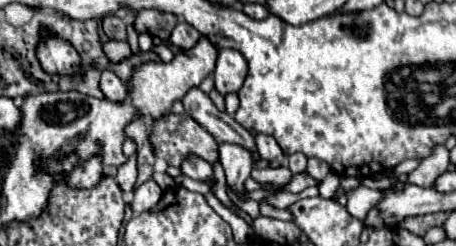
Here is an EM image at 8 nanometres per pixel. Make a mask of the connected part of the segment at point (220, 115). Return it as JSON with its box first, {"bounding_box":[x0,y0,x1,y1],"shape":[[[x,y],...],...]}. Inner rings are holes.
{"bounding_box":[183,87,259,161],"shape":[[[193,87],[183,97],[183,107],[203,129],[207,129],[215,137],[217,143],[223,141],[223,143],[243,145],[249,151],[253,151],[255,161],[259,159],[259,153],[255,149],[255,141],[253,141],[251,133],[245,127],[237,125],[237,121],[231,115],[227,115],[225,111],[219,111],[203,91]]]}

